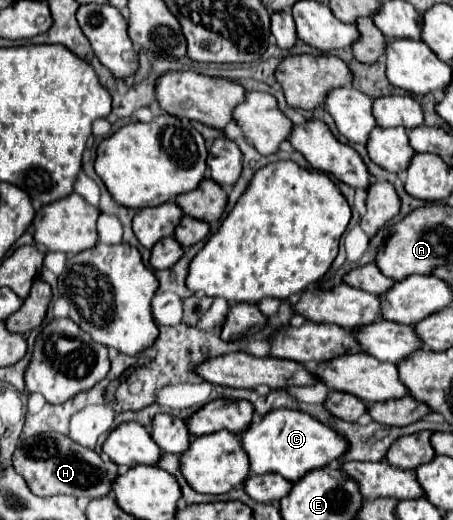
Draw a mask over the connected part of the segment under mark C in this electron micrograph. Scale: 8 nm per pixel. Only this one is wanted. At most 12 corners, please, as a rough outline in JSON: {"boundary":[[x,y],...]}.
{"boundary":[[299,410],[241,434],[251,474],[289,482],[347,452],[339,432]]}

